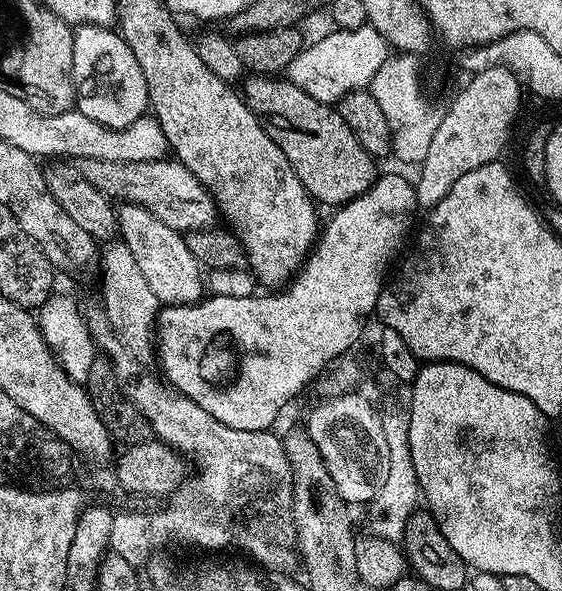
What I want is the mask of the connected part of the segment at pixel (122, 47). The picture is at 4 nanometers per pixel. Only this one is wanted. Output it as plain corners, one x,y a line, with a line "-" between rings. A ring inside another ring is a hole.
83,25
75,31
73,81
77,110
106,127
118,131
125,129
133,125
133,121
144,118
148,110
147,86
141,65
137,65
137,57
133,57
133,49
129,49
122,34
111,27

